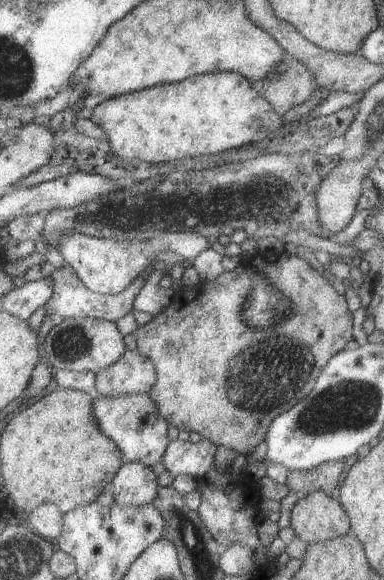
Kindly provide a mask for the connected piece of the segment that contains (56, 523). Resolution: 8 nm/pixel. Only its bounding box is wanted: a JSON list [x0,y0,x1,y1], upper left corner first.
[28,503,64,540]

